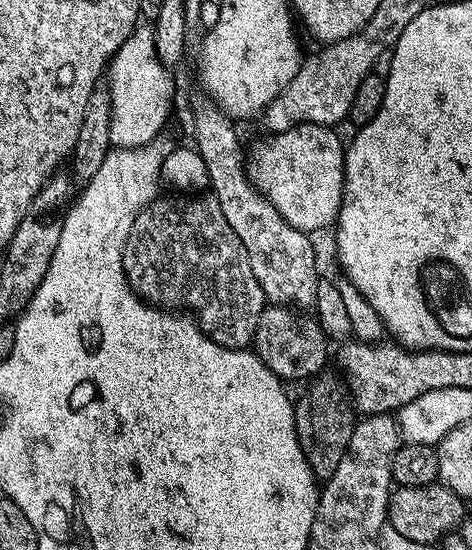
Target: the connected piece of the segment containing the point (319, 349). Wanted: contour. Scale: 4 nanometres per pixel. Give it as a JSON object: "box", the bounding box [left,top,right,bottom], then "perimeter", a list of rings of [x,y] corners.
{"box":[252,305,328,381],"perimeter":[[[267,305],[259,319],[252,342],[253,350],[268,369],[283,381],[306,379],[310,381],[323,370],[326,363],[328,340],[313,314],[289,305]]]}

